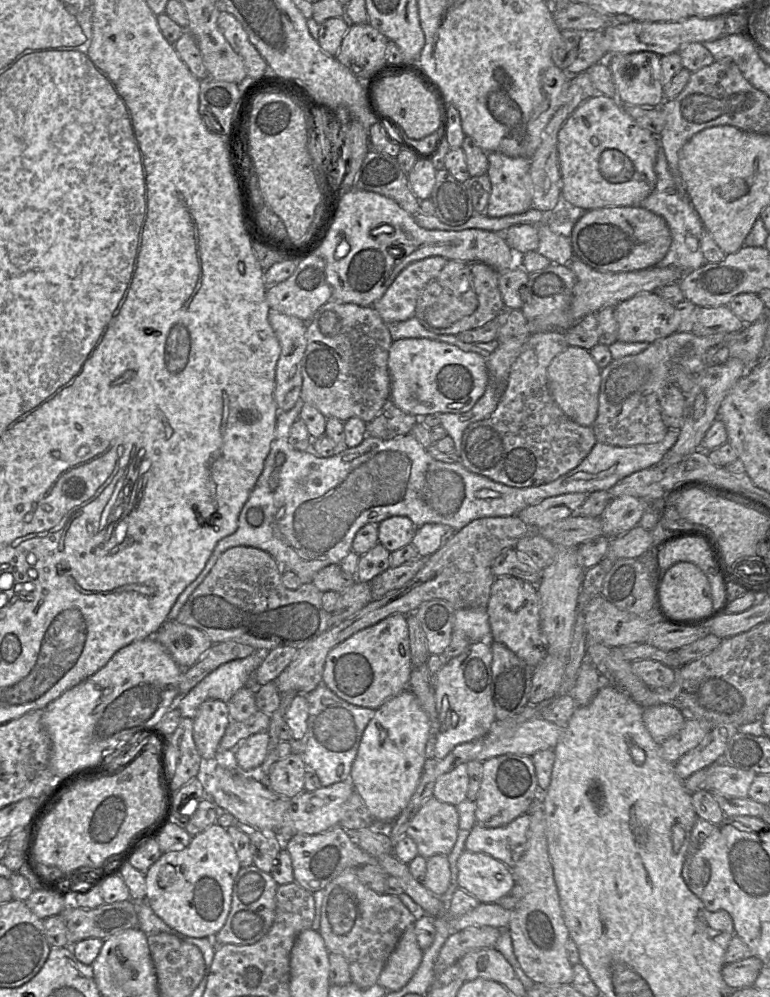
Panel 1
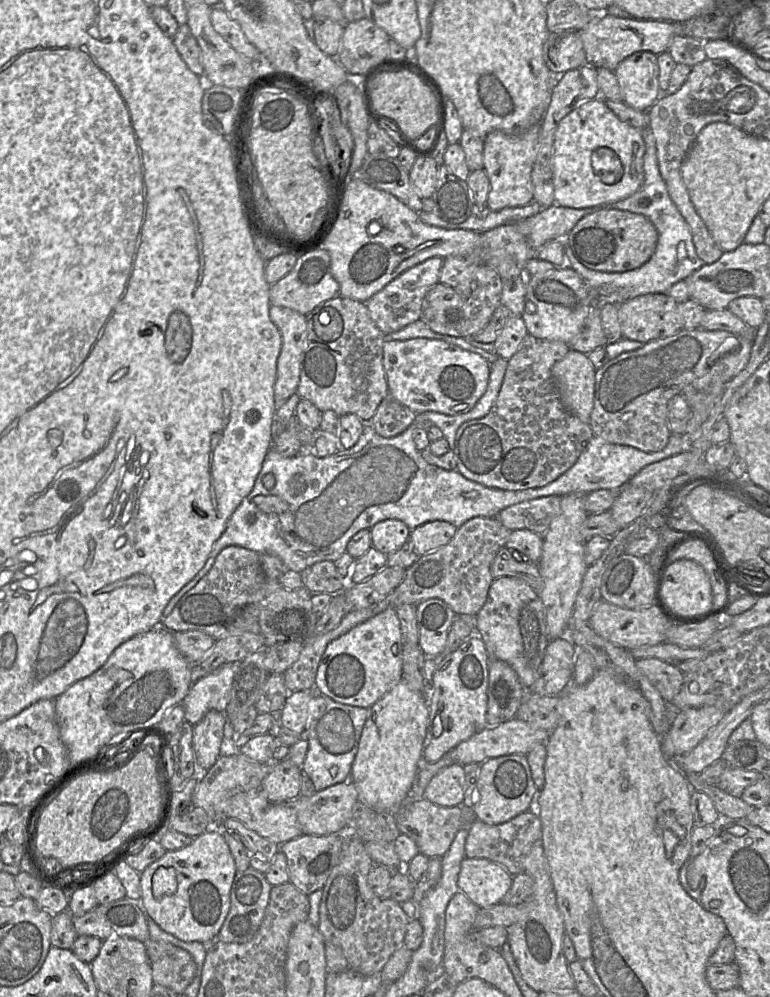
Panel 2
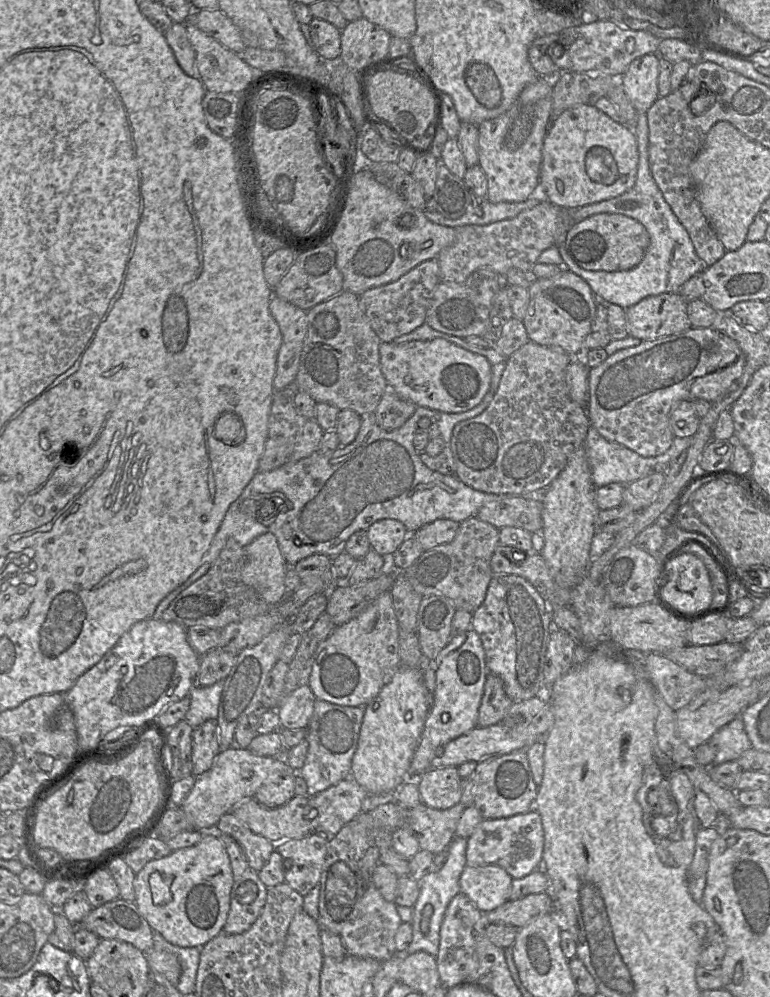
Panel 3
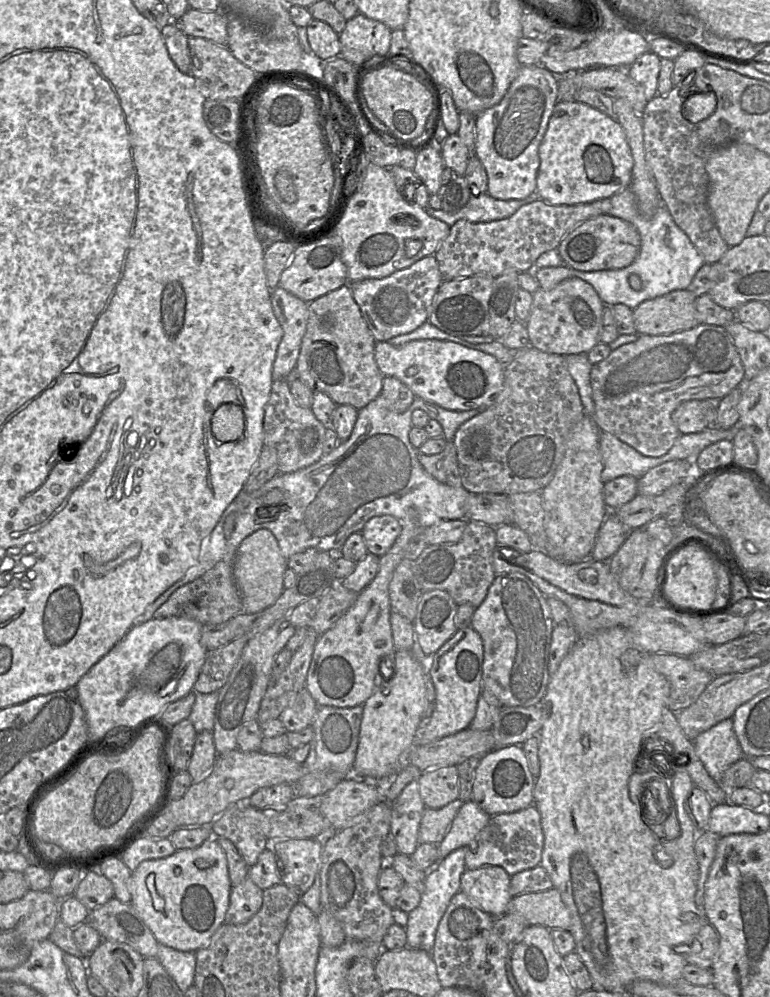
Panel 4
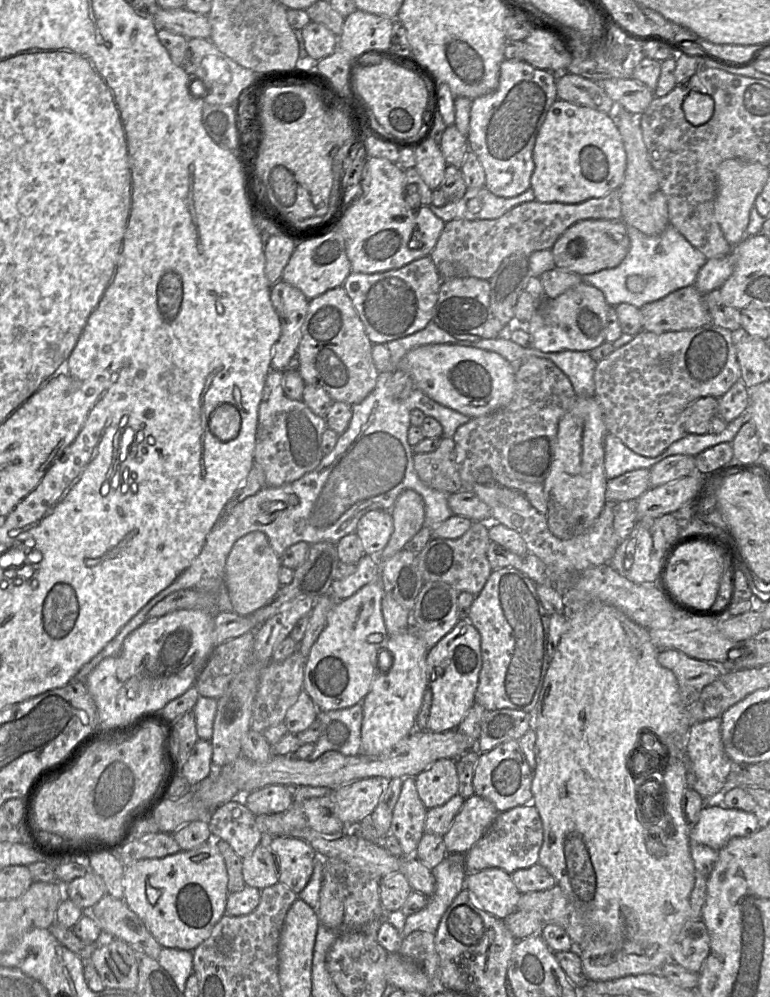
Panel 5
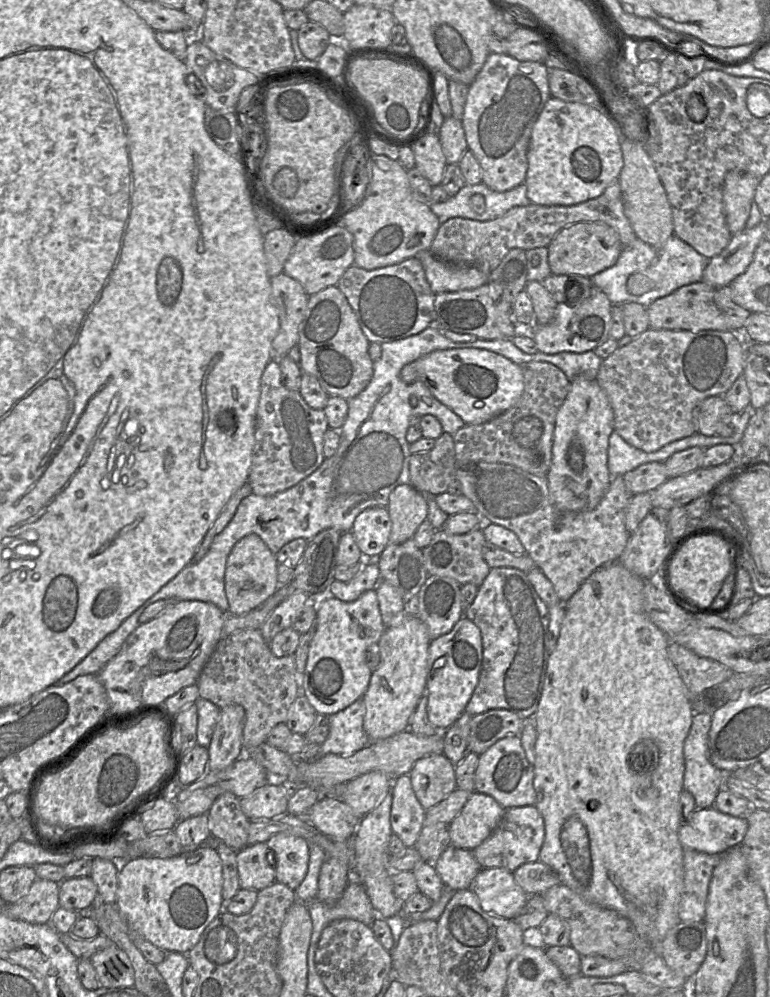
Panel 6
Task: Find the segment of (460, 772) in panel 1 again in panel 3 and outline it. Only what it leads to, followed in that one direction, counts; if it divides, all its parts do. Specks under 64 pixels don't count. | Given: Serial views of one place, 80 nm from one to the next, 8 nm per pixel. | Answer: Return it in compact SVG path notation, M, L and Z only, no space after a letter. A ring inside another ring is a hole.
M458 767L429 769L419 783L421 801L428 807L446 810L461 801L461 780Z

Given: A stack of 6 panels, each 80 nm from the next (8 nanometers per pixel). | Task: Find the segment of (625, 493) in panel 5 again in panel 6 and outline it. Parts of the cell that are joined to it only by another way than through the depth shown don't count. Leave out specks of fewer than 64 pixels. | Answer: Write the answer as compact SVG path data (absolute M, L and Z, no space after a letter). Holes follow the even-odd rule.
M649 462L623 475L627 489L632 495L649 493L668 480L663 462Z

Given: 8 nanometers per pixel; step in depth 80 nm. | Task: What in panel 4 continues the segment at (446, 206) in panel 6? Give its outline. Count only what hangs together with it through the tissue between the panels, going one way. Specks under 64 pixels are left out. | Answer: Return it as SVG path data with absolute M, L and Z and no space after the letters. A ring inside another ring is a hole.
M536 191L520 200L499 200L485 192L477 196L472 195L468 203L457 213L448 213L432 207L425 207L424 210L428 215L451 227L461 219L472 223L502 220L512 216L521 206L537 199L539 199L539 196Z

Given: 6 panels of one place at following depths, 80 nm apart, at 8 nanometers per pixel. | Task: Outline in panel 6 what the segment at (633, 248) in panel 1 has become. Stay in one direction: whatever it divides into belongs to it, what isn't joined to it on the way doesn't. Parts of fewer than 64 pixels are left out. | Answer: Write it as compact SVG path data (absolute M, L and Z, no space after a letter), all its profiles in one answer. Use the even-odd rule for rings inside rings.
M579 222L560 230L547 248L551 274L592 277L613 266L623 246L616 231L609 225L603 222Z

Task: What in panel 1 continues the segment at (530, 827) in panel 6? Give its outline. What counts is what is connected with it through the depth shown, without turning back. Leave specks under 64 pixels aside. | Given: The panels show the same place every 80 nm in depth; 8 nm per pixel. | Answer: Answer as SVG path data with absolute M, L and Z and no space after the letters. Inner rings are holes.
M528 813L496 828L476 823L466 838L465 850L488 854L512 869L527 848L529 825Z

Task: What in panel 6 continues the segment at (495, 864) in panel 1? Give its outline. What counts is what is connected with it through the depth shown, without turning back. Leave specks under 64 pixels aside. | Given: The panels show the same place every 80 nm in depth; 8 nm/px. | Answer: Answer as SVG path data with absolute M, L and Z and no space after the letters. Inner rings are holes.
M505 868L481 869L471 883L470 890L475 893L481 908L485 912L509 920L515 919L530 897L516 883L513 872Z

